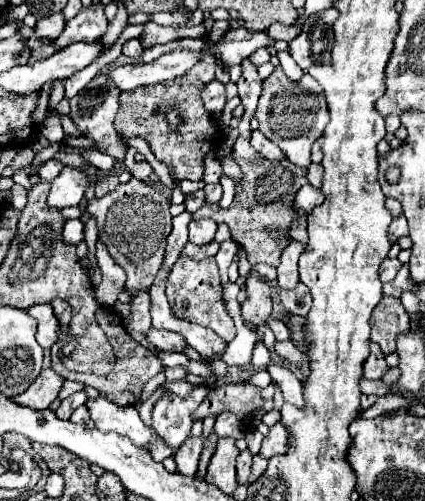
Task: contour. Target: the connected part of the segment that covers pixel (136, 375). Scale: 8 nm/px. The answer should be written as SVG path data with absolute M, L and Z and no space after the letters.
M106 308L106 316L102 316L100 326L102 326L102 330L106 332L106 336L108 336L108 340L110 340L110 344L112 344L112 348L114 348L114 352L116 352L116 364L114 364L112 372L110 372L108 376L82 374L82 372L72 372L72 370L68 370L68 368L62 364L60 356L58 356L60 344L54 344L54 348L52 348L52 370L56 370L56 372L58 372L62 378L66 378L66 380L76 380L76 382L80 382L80 384L84 384L84 386L96 388L102 396L106 397L110 402L118 404L118 406L130 406L130 404L138 398L142 386L144 386L152 376L156 376L156 374L164 368L164 366L162 366L162 360L160 360L152 350L148 350L146 346L138 344L138 342L124 330L122 318L120 318L112 308Z

